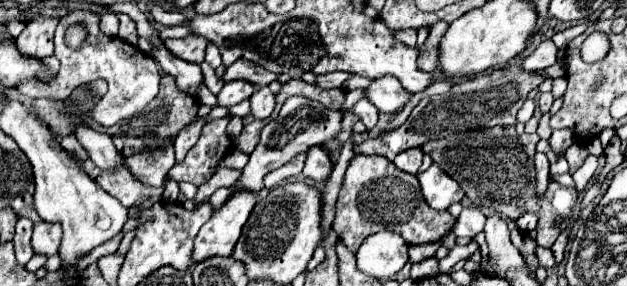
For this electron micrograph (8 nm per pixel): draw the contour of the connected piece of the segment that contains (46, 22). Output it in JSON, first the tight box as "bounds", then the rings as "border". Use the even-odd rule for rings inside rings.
{"bounds":[17,16,59,58],"border":[[[37,16],[25,24],[25,30],[17,38],[17,46],[27,56],[45,58],[53,54],[53,32],[57,28],[59,18],[53,16]]]}

